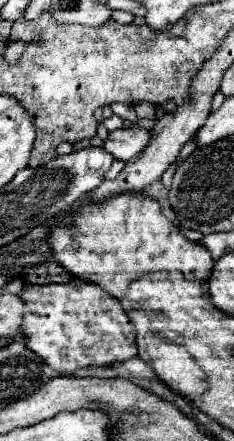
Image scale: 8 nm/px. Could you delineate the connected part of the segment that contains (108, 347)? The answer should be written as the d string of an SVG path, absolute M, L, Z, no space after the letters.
M74 278L71 283L63 285L29 285L19 297L27 303L23 325L25 343L53 369L73 373L81 367L107 365L137 357L135 331L123 307L95 283Z

